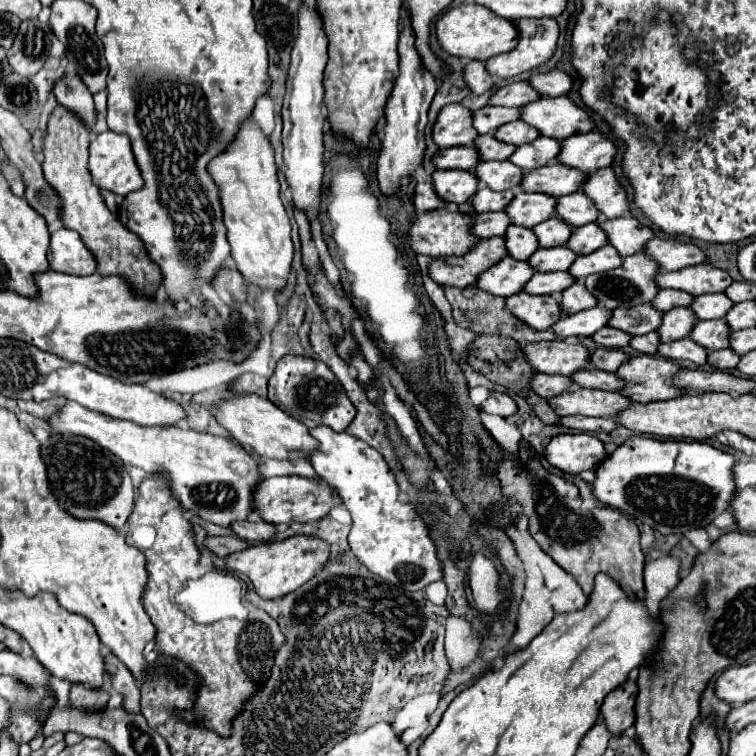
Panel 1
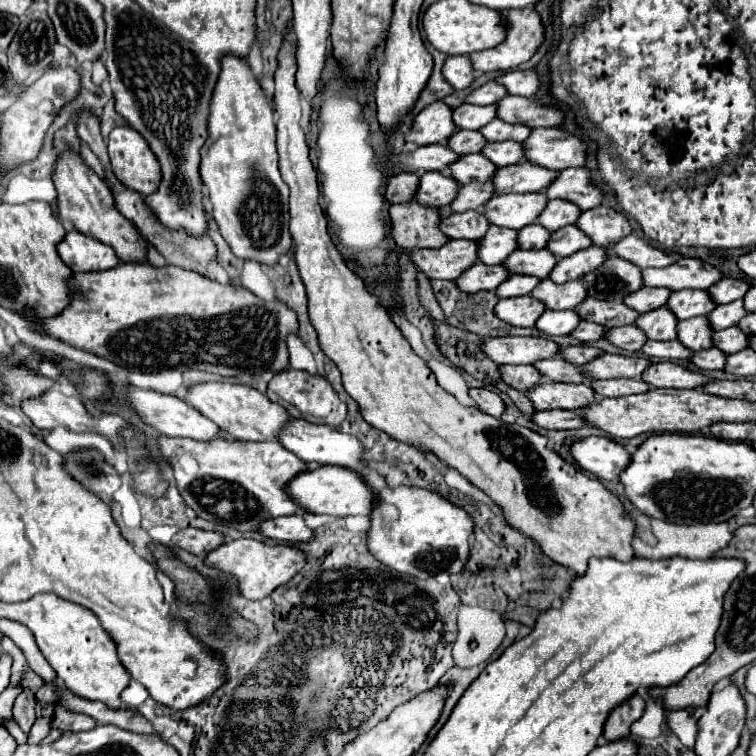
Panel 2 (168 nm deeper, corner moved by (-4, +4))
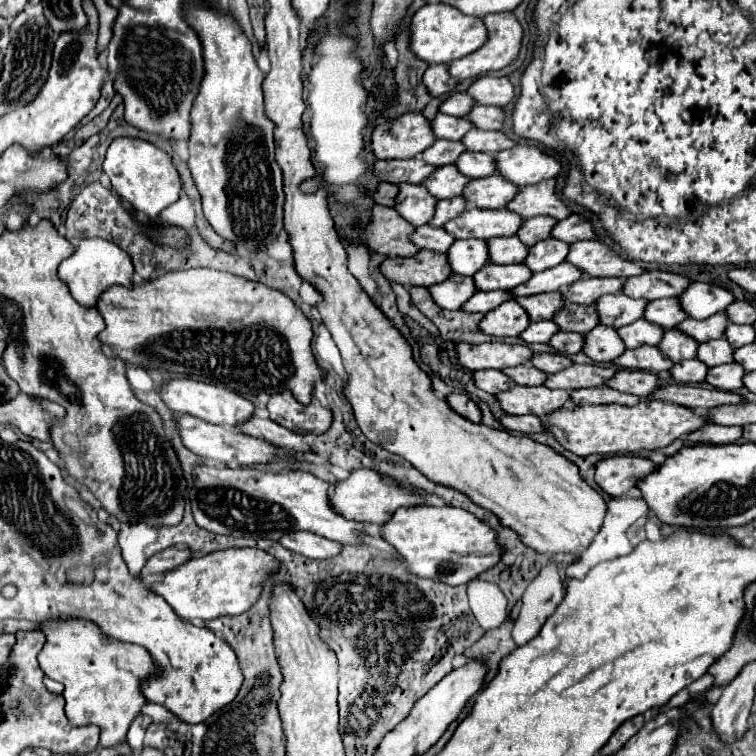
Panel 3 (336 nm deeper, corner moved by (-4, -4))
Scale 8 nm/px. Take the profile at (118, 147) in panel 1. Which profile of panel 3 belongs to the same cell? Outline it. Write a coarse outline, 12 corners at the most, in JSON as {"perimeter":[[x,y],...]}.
{"perimeter":[[116,138],[104,174],[132,210],[156,218],[180,198],[164,150]]}

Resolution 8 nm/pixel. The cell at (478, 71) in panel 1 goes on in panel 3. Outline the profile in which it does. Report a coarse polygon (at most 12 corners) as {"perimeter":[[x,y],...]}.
{"perimeter":[[444,64],[428,66],[422,84],[428,94],[442,96],[454,90],[456,80]]}

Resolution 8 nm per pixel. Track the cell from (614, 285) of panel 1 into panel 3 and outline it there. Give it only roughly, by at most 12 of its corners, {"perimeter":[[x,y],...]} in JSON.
{"perimeter":[[580,278],[562,290],[566,302],[596,304],[622,292],[624,280]]}

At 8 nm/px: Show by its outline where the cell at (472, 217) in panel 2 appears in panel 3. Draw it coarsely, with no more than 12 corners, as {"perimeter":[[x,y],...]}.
{"perimeter":[[418,226],[412,244],[422,250],[446,252],[454,238],[444,228]]}

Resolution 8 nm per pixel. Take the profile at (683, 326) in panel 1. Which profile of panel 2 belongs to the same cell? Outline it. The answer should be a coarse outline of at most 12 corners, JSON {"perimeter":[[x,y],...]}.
{"perimeter":[[668,306],[636,320],[650,340],[676,340],[678,320]]}

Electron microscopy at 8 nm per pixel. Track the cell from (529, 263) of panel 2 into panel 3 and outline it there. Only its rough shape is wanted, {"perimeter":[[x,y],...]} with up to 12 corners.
{"perimeter":[[486,264],[472,276],[476,290],[508,290],[532,272],[524,264]]}

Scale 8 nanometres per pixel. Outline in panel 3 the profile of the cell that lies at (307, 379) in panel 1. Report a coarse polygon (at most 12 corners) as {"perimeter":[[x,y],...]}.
{"perimeter":[[290,392],[274,394],[274,422],[300,434],[324,434],[330,410],[316,398],[304,406]]}

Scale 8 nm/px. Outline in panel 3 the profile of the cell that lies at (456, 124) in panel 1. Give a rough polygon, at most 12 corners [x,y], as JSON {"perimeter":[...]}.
{"perimeter":[[416,112],[372,132],[376,158],[414,158],[432,144]]}

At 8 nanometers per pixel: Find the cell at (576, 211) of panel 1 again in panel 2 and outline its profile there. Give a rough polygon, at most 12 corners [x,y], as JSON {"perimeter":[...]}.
{"perimeter":[[550,200],[538,222],[554,232],[574,224],[582,210]]}

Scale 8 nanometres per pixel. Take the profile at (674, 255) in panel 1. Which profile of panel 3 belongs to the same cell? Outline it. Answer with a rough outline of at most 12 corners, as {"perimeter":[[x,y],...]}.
{"perimeter":[[596,240],[570,244],[566,260],[584,276],[630,278],[644,272]]}

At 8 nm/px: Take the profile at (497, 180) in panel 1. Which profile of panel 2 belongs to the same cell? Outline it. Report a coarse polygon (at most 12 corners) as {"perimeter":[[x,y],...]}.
{"perimeter":[[466,154],[450,164],[450,174],[462,186],[488,182],[496,164],[480,154]]}

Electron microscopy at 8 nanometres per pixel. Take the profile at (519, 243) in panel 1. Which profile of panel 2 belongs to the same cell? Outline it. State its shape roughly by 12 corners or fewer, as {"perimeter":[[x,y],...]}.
{"perimeter":[[490,226],[480,262],[502,264],[516,250],[516,230]]}

